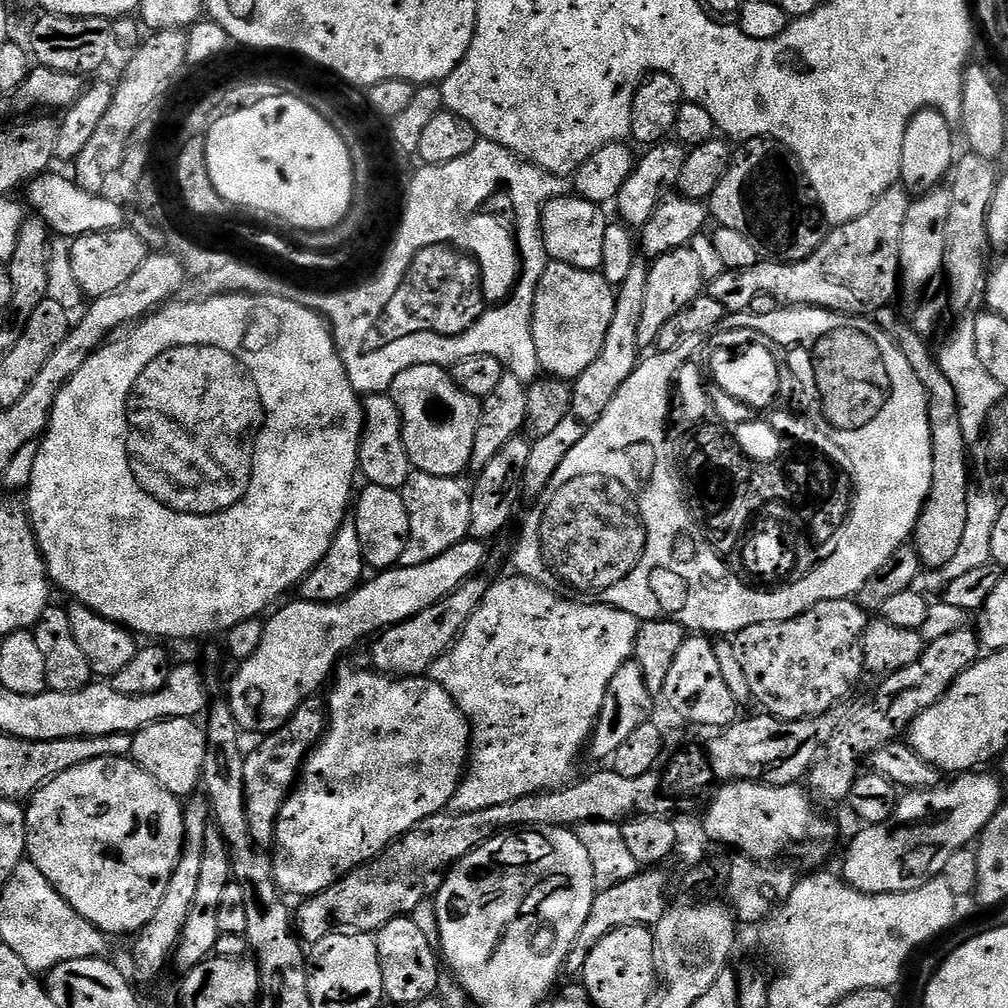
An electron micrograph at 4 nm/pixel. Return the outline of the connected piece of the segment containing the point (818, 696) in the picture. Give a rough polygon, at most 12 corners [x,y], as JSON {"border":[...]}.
{"border":[[823,600],[732,645],[780,720],[831,713],[865,679],[869,613]]}

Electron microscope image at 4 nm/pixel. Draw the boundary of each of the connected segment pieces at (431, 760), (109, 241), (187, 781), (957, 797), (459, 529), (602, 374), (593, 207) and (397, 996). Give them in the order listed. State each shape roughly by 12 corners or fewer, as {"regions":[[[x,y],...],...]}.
{"regions":[[[344,662],[276,823],[317,896],[445,811],[471,724]],[[132,226],[71,241],[85,297],[118,290],[150,245]],[[192,718],[132,736],[131,759],[177,798],[204,779],[208,734]],[[992,776],[908,790],[861,827],[842,879],[918,890],[1005,803]],[[413,471],[402,495],[412,533],[401,565],[469,539],[470,492]],[[649,265],[618,285],[598,358],[571,385],[573,409],[603,410],[642,356]],[[575,194],[546,202],[549,257],[597,271],[610,223]],[[411,916],[375,933],[385,1001],[433,995],[435,943]]]}

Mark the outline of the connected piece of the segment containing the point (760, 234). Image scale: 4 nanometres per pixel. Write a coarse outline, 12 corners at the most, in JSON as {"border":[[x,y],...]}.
{"border":[[763,136],[710,197],[719,227],[793,264],[830,231],[798,158]]}

